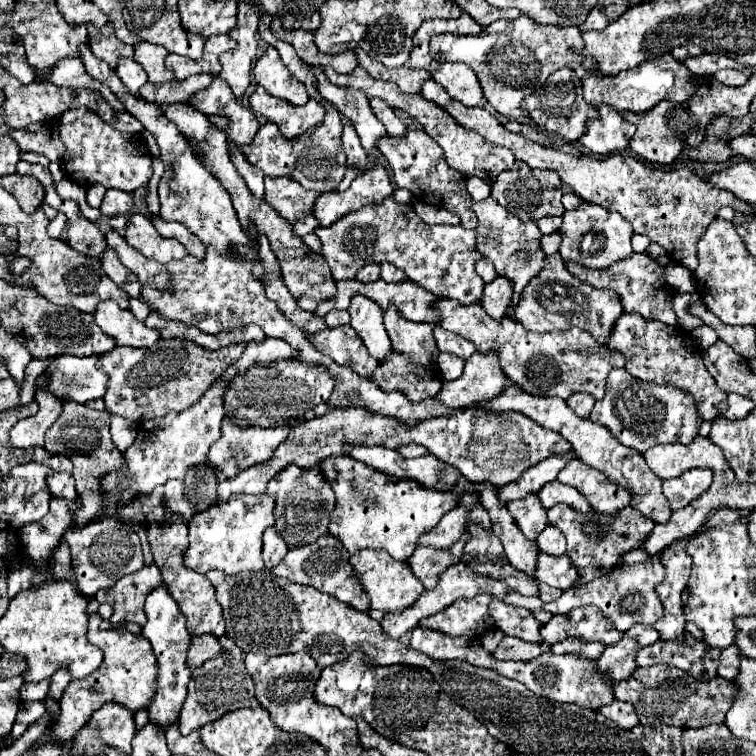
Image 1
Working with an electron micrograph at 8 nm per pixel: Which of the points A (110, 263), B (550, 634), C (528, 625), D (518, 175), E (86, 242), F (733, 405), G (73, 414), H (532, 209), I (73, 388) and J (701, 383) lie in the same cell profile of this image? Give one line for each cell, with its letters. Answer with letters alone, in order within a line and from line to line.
A
B
C
D H
E
F
G
I
J

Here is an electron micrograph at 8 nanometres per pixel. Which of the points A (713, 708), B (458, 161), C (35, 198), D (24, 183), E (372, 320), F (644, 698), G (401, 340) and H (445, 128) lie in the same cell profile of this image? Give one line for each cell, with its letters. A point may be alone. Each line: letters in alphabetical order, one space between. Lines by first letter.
A F
B H
C D
E
G

